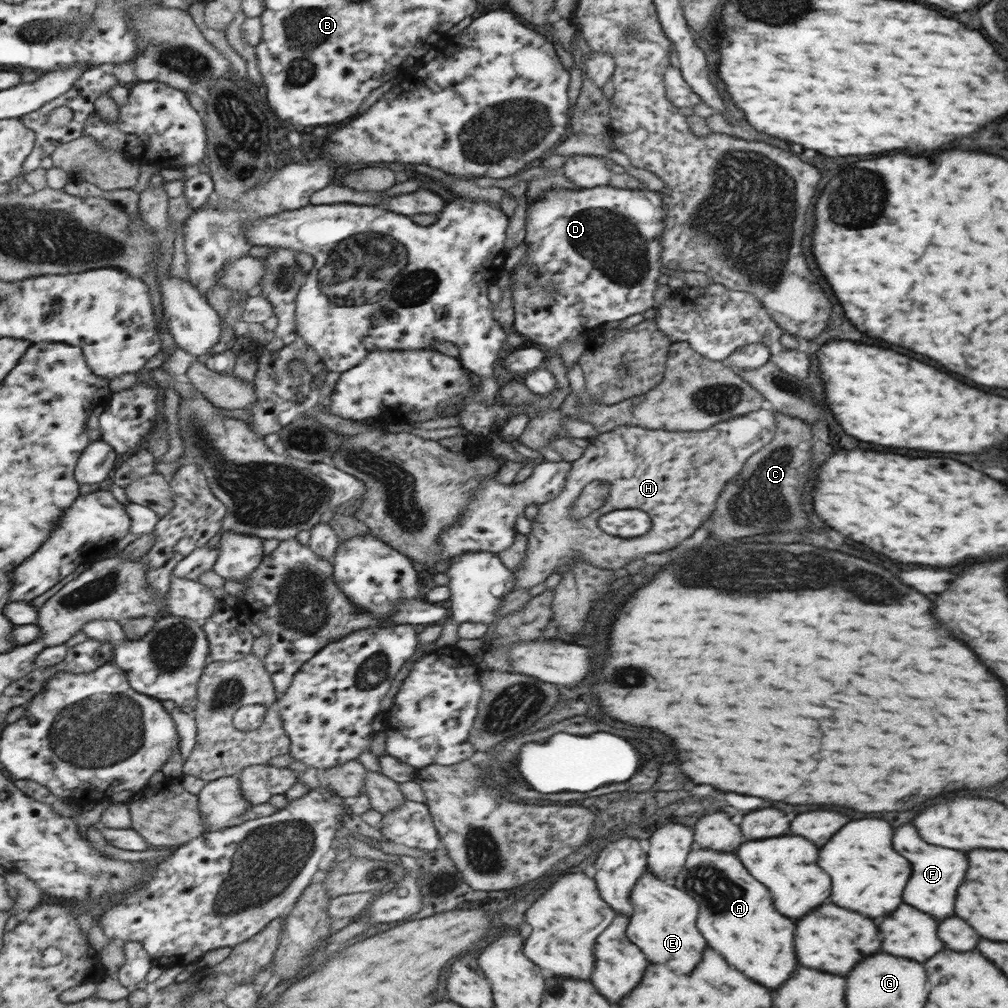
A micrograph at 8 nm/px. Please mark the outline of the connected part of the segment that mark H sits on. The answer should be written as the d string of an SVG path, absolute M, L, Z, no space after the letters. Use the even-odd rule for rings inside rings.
M765 409L726 419L702 431L667 431L626 424L600 433L590 440L584 454L572 462L562 492L539 505L536 520L531 521L532 533L526 535L529 543L526 558L514 573L513 591L531 589L554 574L555 568L576 558L614 571L648 554L676 548L712 516L726 483L744 470L750 456L766 446L774 434L774 411ZM593 480L610 482L608 500L589 516L571 520L574 502ZM632 508L646 512L651 519L651 528L643 536L614 537L597 526L603 514Z

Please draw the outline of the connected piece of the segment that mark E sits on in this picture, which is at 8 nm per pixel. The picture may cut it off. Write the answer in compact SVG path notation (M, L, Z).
M652 872L646 876L646 880L642 880L642 888L638 888L638 896L634 896L634 900L638 900L638 916L632 914L629 918L630 940L634 940L634 944L642 944L642 952L646 952L654 964L666 964L668 968L674 968L674 972L690 974L706 950L706 940L696 928L696 900L686 892L666 884Z

